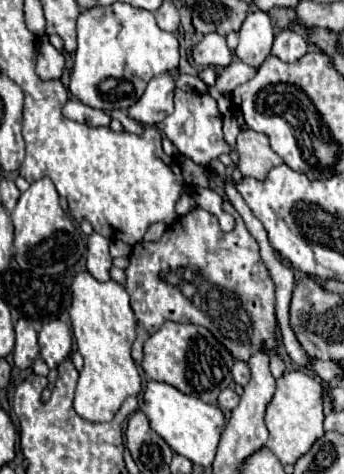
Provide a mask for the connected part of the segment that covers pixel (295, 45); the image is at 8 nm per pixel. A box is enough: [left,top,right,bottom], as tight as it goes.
[273,29,307,62]

